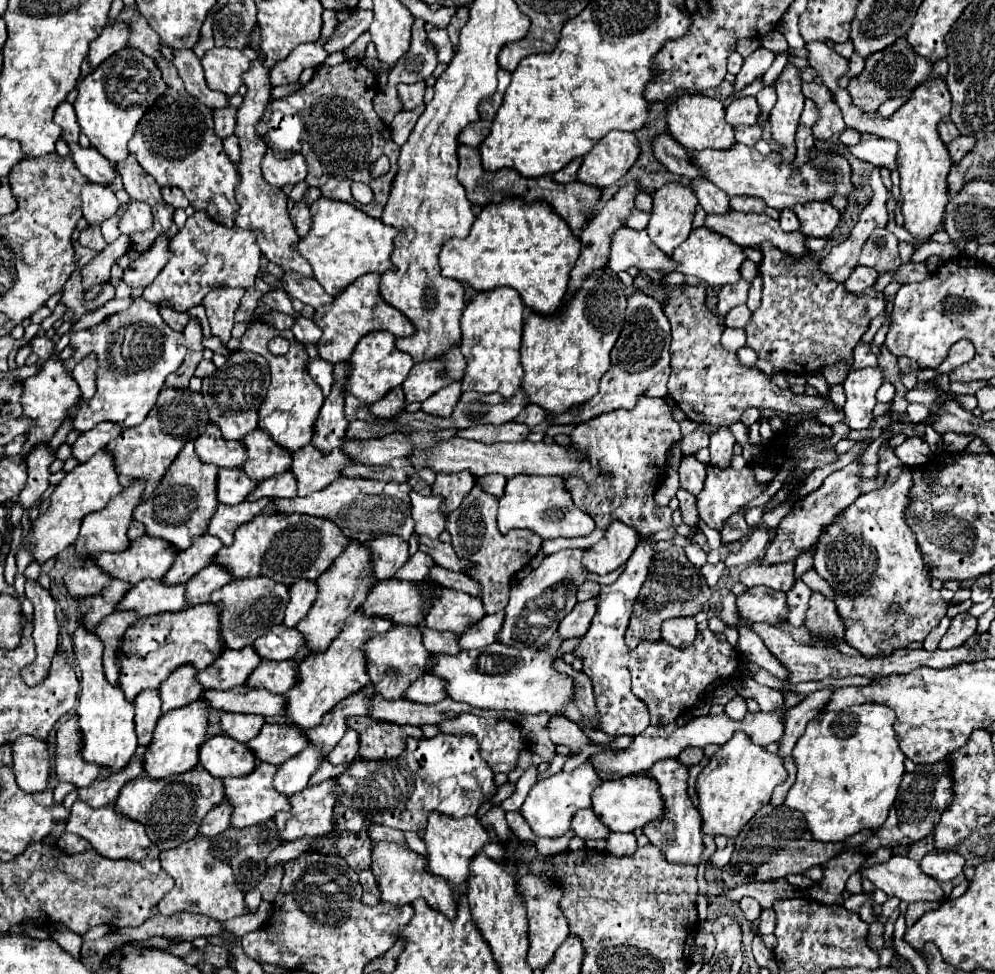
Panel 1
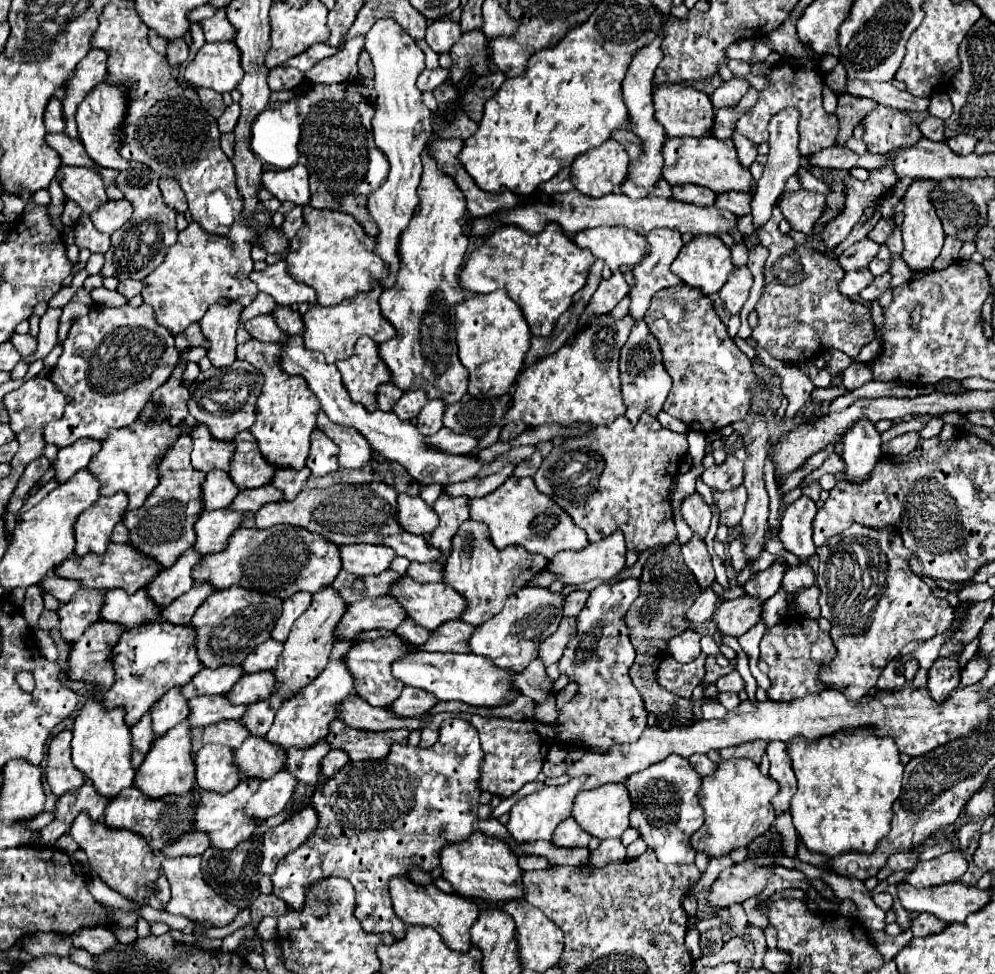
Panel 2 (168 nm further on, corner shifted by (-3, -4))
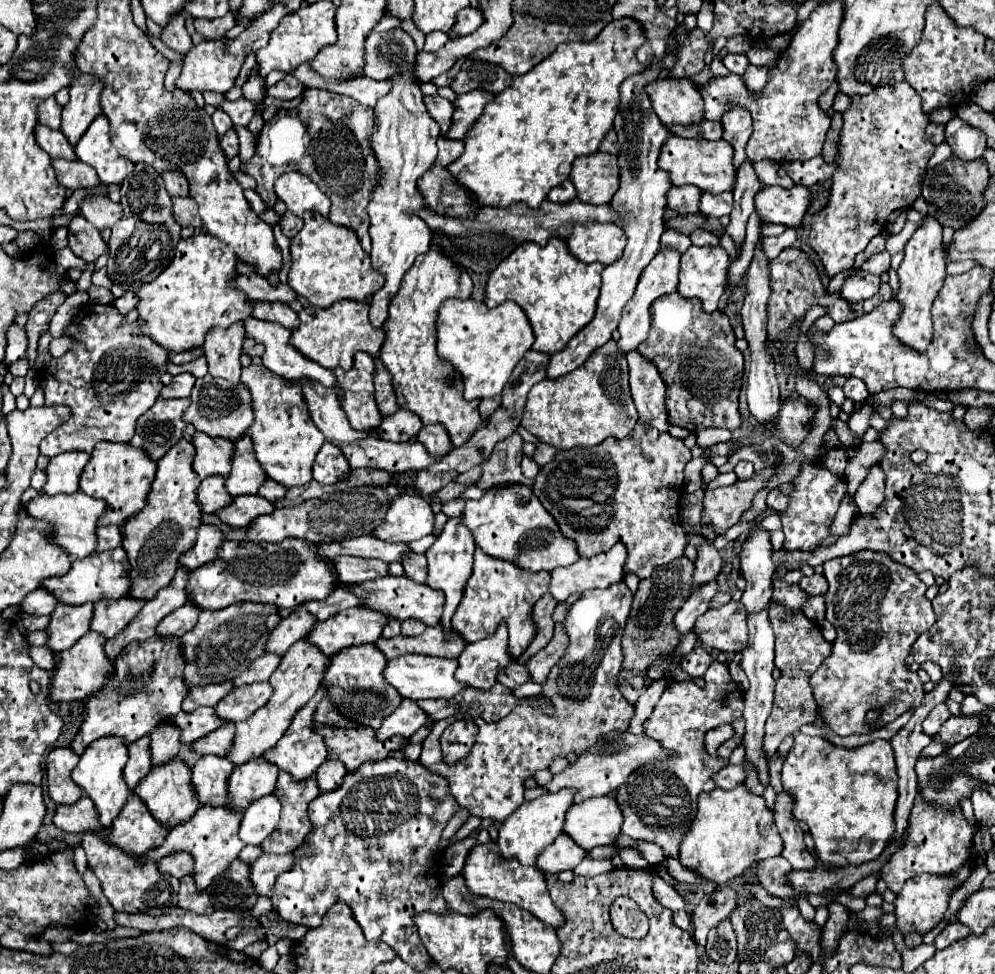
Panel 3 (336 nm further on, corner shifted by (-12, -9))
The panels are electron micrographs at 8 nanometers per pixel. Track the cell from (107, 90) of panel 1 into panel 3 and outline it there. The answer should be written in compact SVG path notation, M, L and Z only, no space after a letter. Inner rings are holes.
M99 115L89 125L81 141L75 145L75 153L79 161L89 163L97 171L103 185L121 183L135 167L129 159L121 157L111 145L109 119L105 119L105 115Z

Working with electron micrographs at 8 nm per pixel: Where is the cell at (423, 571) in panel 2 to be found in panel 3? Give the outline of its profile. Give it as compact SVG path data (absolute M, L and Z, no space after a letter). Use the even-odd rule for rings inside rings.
M417 553L407 555L407 557L403 559L405 575L407 575L409 579L417 581L417 583L425 583L425 579L427 579L427 567L425 567L425 563L427 563L425 555L417 555Z

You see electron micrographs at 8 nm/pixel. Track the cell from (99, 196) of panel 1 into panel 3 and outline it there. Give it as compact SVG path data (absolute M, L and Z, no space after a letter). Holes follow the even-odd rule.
M53 159L53 167L57 171L57 181L71 191L77 189L91 189L101 185L97 179L97 173L93 167L81 163L81 161L65 161L65 159Z

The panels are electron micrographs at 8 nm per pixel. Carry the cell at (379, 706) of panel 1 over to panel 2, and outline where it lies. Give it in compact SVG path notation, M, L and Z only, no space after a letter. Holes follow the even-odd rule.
M350 694L338 704L338 716L344 724L360 730L398 730L398 728L408 728L408 730L418 730L430 722L430 718L396 718L388 708L374 708L368 706L360 696Z

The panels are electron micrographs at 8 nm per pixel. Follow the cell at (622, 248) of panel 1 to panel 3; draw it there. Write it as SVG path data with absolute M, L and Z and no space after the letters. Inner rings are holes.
M593 223L589 227L577 225L573 235L567 239L569 251L583 263L599 261L603 265L617 263L625 249L625 233L613 223Z

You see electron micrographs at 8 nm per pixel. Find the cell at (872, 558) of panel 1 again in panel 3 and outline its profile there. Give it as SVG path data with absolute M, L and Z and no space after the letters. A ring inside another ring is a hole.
M857 551L847 557L837 557L823 563L825 577L829 581L829 591L825 595L827 601L827 619L837 629L837 639L833 643L833 655L815 671L811 677L811 687L815 701L821 709L825 723L837 735L853 735L853 733L867 733L865 713L869 709L877 709L881 713L881 721L877 727L883 727L897 719L911 707L919 707L925 696L923 683L917 679L915 673L907 671L905 659L913 641L927 631L935 623L931 601L925 597L927 585L917 577L917 573L909 567L901 567L895 563L887 553L877 551ZM843 711L849 719L843 719Z

